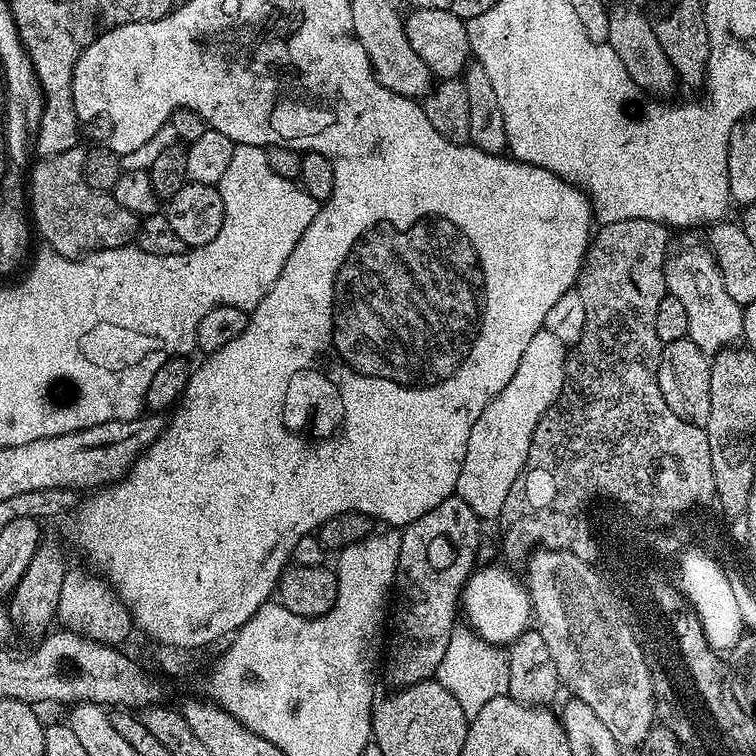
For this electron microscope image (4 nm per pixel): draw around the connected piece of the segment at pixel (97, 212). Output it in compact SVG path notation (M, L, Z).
M77 146L62 154L37 159L30 172L30 216L35 231L53 252L79 258L89 252L131 245L141 217L122 206L111 194L94 190L84 180L85 149Z

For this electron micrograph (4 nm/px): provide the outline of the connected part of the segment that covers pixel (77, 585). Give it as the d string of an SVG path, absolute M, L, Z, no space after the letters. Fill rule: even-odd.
M69 567L62 578L62 595L58 597L56 615L65 629L79 632L88 640L99 640L113 646L123 645L123 640L134 632L134 621L115 588L103 575L84 568ZM92 571L92 572L87 572ZM96 574L96 576L95 576Z

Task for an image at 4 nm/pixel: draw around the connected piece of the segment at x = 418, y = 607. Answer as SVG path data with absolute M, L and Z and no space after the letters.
M453 494L446 498L446 502L438 502L434 510L422 514L422 518L418 518L400 532L394 607L390 612L392 637L388 640L388 653L384 656L384 676L393 684L393 689L409 688L423 680L433 679L438 666L442 666L442 658L446 658L446 646L450 646L450 638L458 624L456 616L458 620L464 584L478 564L476 551L480 548L480 524L481 517L476 516L474 510L470 510L470 506L466 506L460 496Z

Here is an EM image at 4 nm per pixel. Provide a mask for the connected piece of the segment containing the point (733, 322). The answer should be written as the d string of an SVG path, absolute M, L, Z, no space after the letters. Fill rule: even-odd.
M707 243L684 244L673 251L664 262L664 277L667 295L678 298L686 309L687 339L698 346L698 350L717 354L731 349L744 335L744 308L726 294L726 282L716 264L716 255Z

